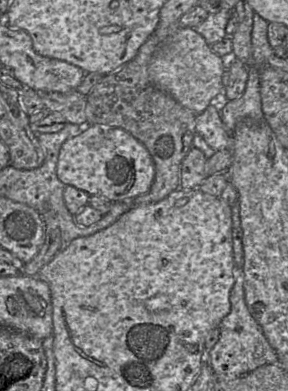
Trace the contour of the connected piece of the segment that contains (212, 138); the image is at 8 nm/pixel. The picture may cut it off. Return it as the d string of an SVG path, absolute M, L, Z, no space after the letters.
M223 91L211 100L203 112L196 115L196 133L215 151L227 148L232 151L232 134L225 129L218 111L218 105L225 102L226 96Z

